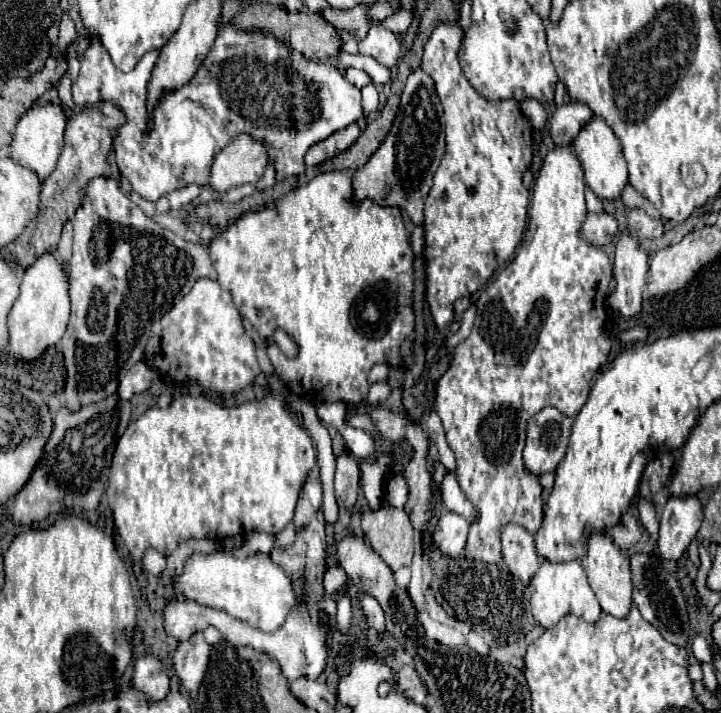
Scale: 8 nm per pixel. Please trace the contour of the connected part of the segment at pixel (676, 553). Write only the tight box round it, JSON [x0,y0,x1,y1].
[659,495,703,561]

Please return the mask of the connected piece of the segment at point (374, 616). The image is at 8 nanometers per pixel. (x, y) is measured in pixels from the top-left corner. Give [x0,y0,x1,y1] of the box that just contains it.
[359,593,385,633]

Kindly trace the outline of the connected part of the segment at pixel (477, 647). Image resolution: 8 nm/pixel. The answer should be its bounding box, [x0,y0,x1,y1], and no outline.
[467,629,489,655]

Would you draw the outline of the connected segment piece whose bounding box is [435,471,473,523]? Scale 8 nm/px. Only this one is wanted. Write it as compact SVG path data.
M447 471L443 481L435 485L435 493L441 497L447 511L463 515L467 517L467 521L473 523L473 507L469 507L469 501L465 499L465 495L461 495L461 489L457 487L455 475L451 471Z

